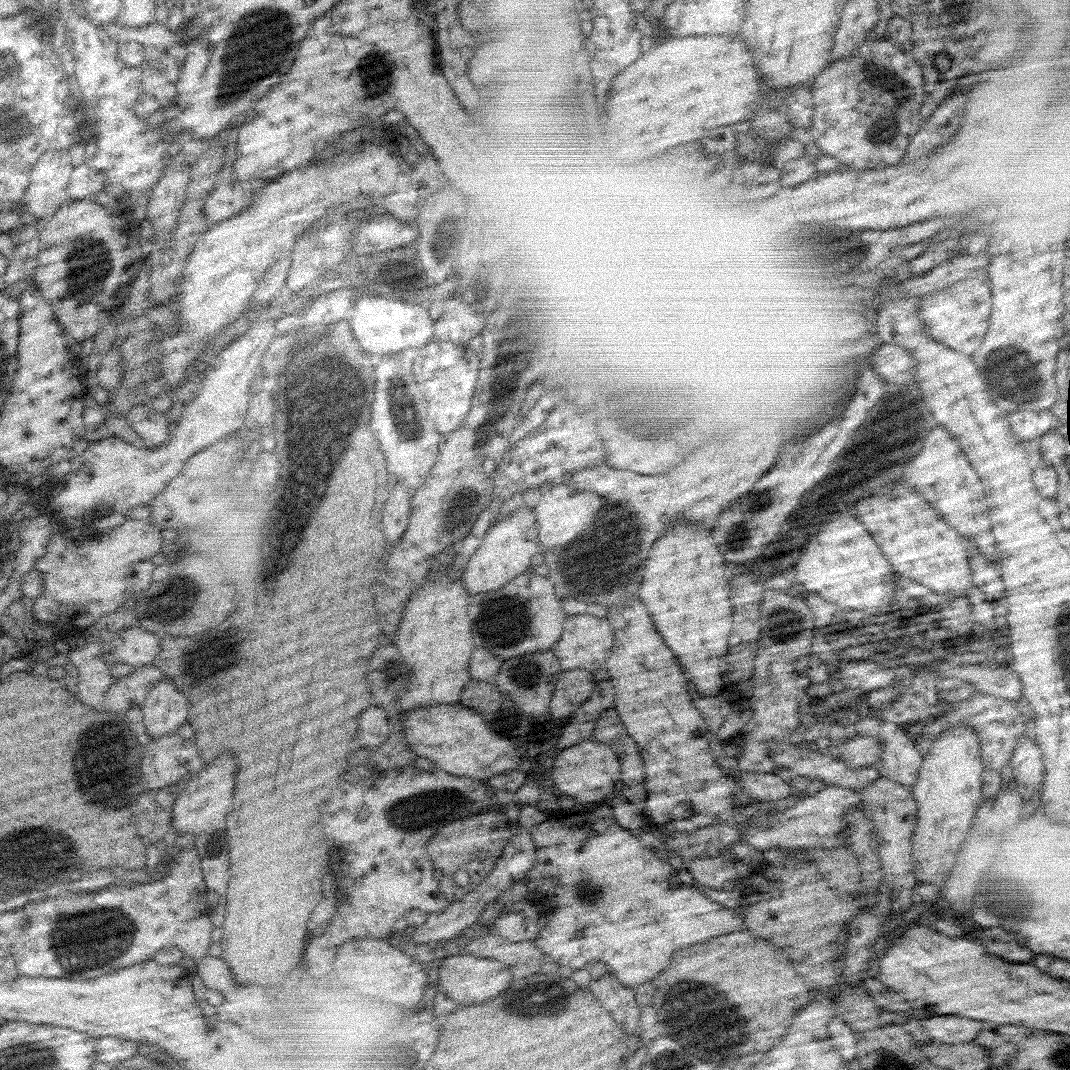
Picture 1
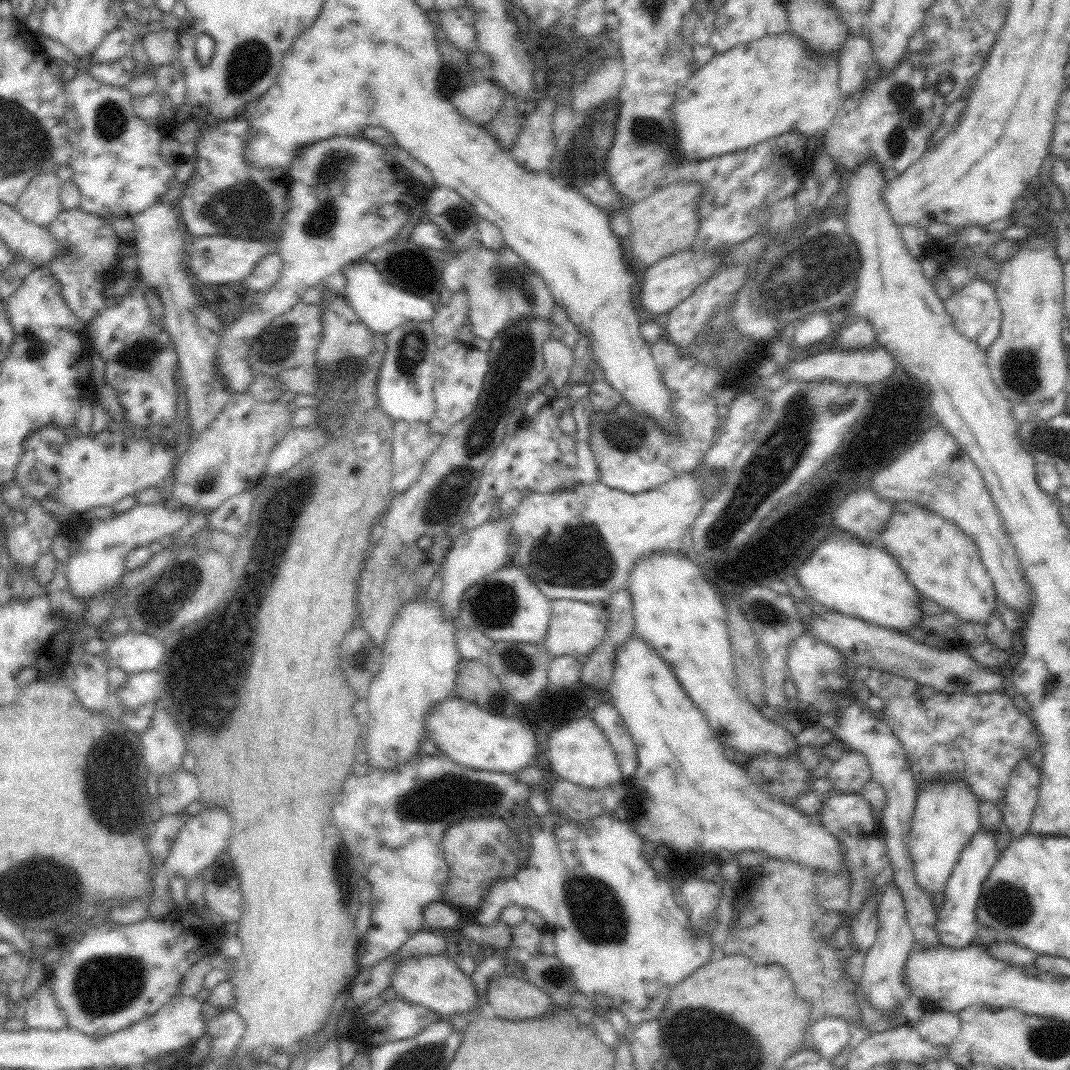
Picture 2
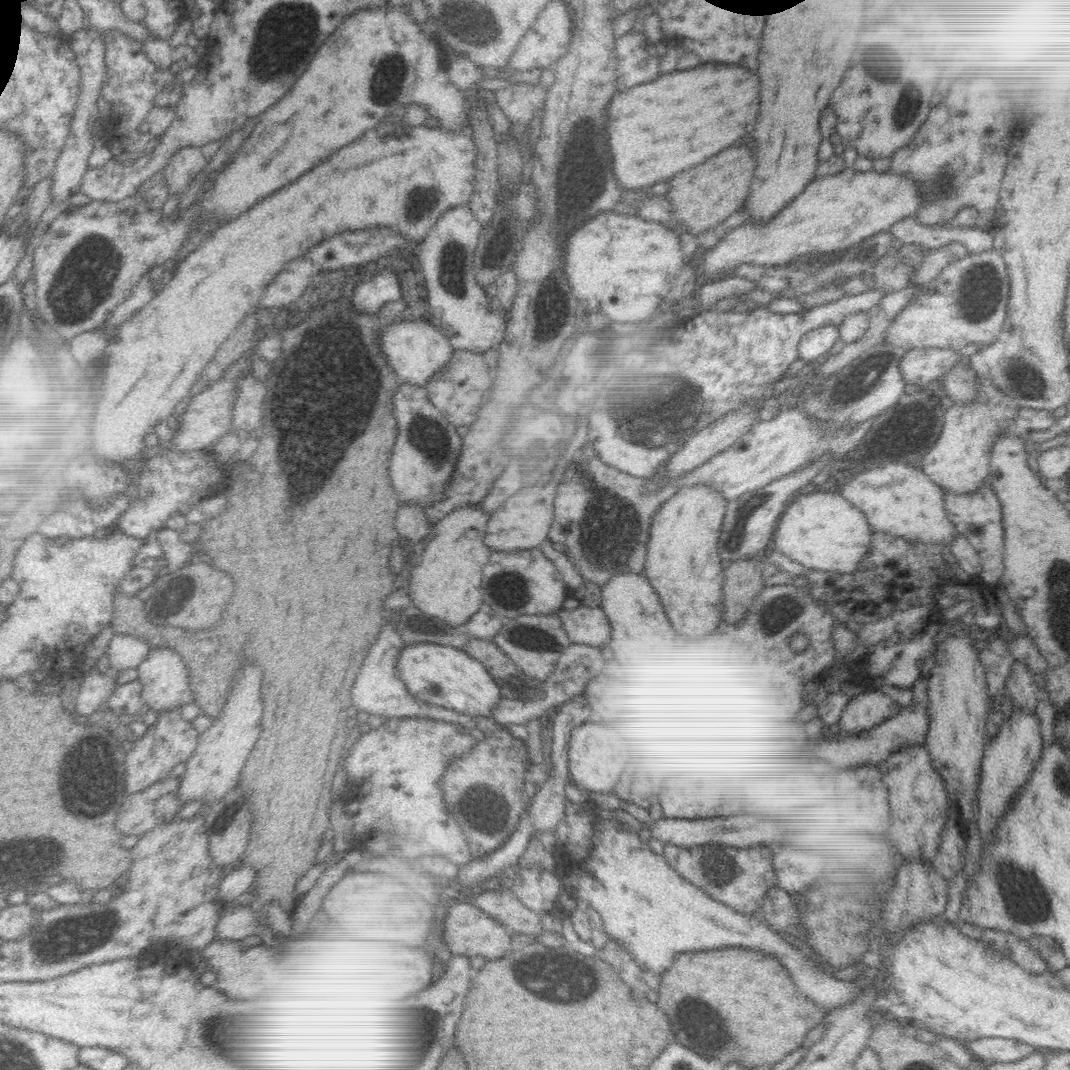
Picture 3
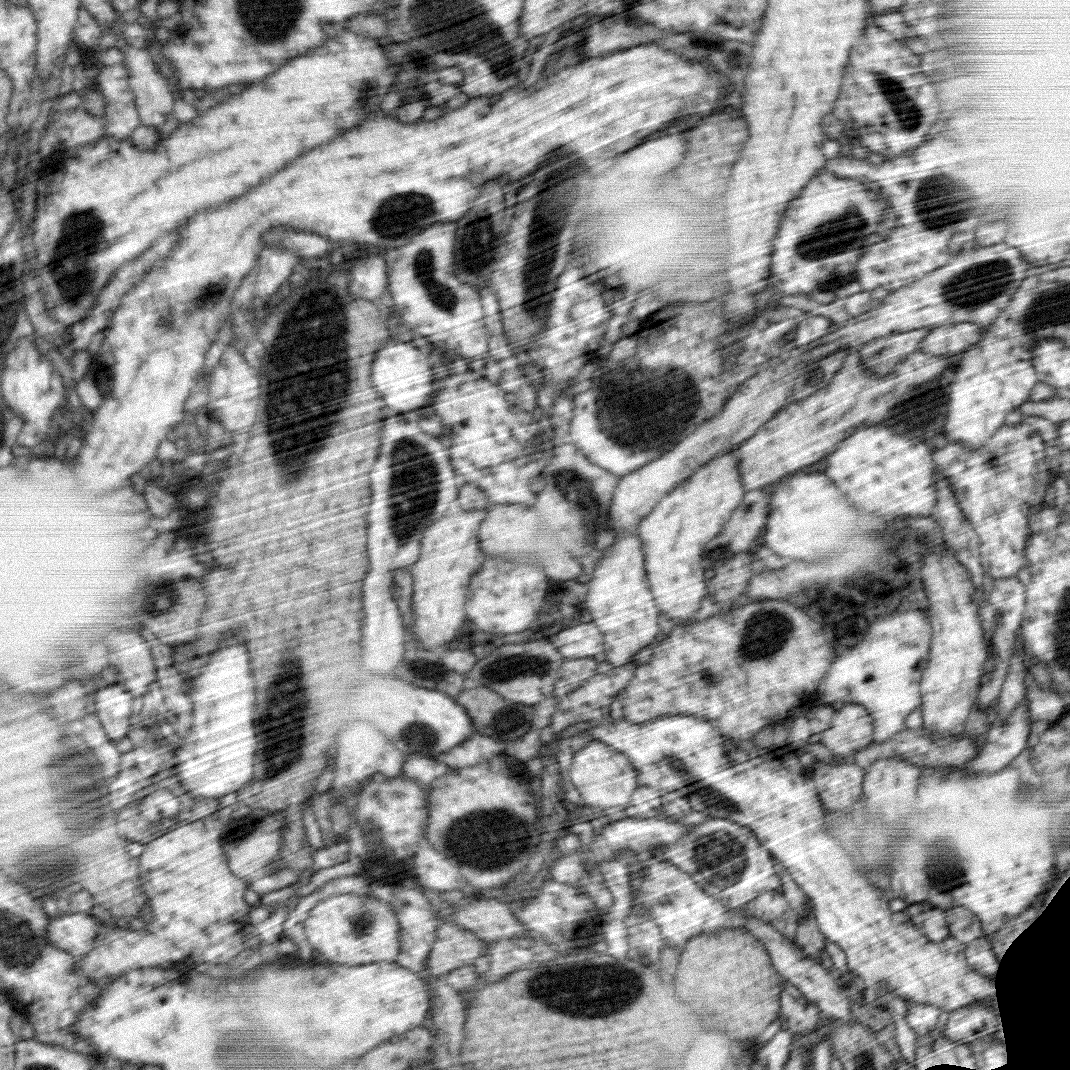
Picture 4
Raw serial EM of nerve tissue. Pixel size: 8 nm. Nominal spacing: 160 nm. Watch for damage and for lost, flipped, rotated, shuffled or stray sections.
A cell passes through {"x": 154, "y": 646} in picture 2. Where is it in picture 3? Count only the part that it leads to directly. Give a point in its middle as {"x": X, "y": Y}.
{"x": 126, "y": 653}

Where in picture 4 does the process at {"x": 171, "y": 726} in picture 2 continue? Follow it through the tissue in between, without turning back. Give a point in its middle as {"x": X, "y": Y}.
{"x": 135, "y": 665}

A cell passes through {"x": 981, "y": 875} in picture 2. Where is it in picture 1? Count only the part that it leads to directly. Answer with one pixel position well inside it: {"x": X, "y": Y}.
{"x": 993, "y": 823}

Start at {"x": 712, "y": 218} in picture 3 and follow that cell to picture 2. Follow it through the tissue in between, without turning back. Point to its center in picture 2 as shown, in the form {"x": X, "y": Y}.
{"x": 662, "y": 225}

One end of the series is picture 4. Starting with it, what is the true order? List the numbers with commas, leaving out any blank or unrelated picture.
4, 3, 1, 2

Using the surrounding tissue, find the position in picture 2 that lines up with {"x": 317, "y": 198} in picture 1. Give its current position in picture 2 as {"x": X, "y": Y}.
{"x": 315, "y": 200}

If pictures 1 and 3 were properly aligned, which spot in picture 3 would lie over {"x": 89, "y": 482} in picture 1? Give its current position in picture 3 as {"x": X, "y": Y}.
{"x": 71, "y": 493}

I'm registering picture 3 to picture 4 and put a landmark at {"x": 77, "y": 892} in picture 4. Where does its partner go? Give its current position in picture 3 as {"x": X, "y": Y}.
{"x": 57, "y": 878}

